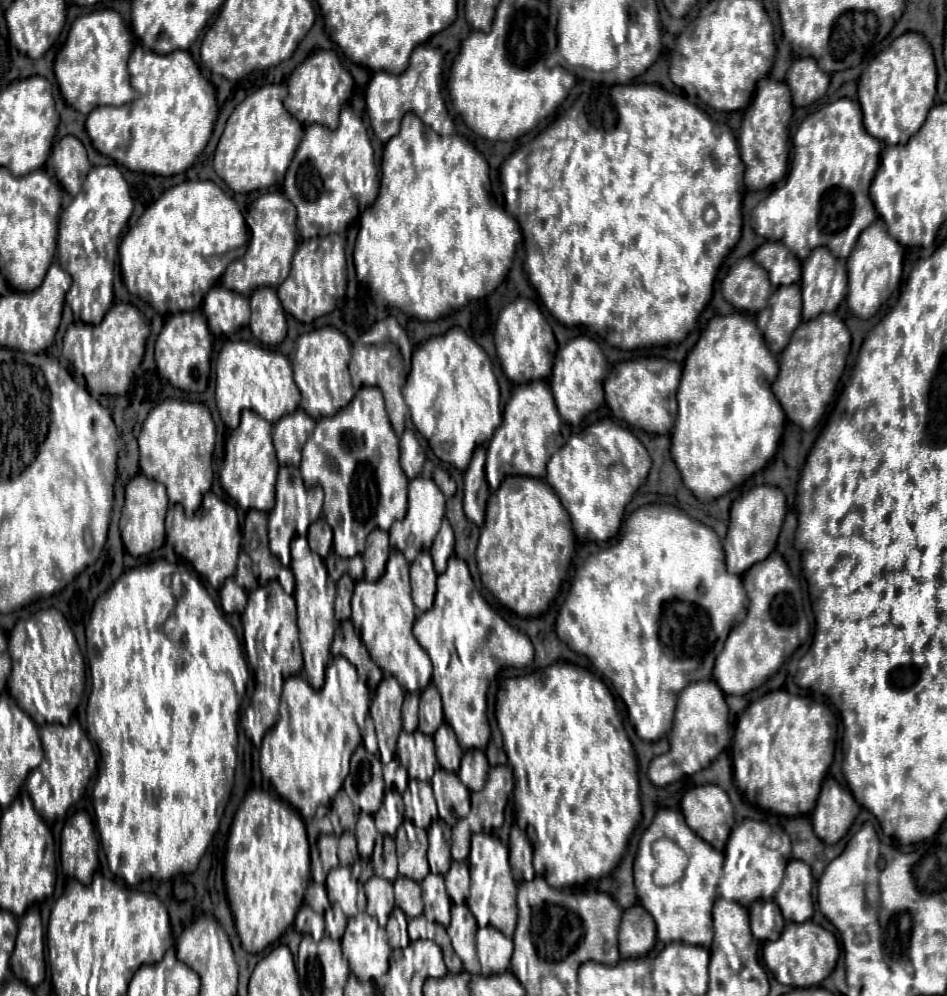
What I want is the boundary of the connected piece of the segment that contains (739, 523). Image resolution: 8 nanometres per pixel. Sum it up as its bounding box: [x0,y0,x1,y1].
[724,486,786,574]

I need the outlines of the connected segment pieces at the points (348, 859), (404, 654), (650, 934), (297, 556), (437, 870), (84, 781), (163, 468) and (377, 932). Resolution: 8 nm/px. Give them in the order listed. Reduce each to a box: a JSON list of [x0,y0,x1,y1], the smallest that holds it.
[[338,832,358,866],[351,550,432,692],[618,904,656,958],[290,536,338,688],[428,820,451,874],[26,718,97,824],[138,398,216,516],[342,914,392,980]]

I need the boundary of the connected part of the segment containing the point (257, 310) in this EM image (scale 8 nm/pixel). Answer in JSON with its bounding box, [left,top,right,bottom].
[250,286,286,346]

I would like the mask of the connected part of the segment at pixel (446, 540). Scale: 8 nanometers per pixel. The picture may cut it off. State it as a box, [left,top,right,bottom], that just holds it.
[430,518,454,574]

